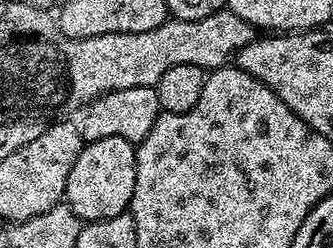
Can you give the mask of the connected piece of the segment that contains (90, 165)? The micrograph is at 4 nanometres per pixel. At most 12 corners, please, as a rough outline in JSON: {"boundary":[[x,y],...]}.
{"boundary":[[84,143],[65,202],[90,222],[128,211],[136,145]]}

